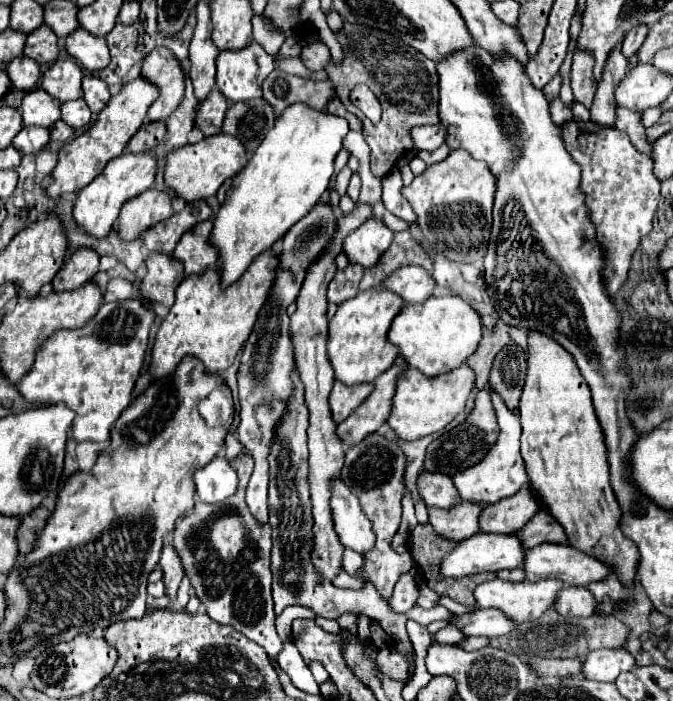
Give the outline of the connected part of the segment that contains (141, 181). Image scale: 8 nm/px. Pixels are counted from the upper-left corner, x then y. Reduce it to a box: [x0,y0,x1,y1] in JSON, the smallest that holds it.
[73,150,157,238]

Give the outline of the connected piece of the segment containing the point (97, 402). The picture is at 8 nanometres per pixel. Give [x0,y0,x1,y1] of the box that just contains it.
[17,300,155,442]

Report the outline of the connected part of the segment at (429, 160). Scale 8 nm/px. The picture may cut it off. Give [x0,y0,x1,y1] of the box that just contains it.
[419,146,451,166]

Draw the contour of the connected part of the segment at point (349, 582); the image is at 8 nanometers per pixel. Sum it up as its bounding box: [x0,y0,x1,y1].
[332,570,364,590]

